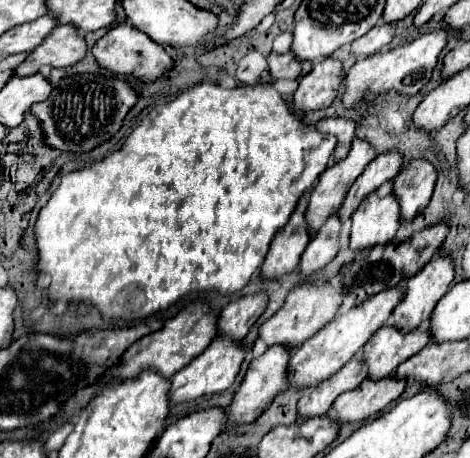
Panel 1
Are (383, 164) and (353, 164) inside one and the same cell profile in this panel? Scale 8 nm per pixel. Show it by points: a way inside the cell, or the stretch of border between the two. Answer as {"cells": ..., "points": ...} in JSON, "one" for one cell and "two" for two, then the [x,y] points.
{"cells":"two","points":[[338,212],[355,180],[378,155]]}

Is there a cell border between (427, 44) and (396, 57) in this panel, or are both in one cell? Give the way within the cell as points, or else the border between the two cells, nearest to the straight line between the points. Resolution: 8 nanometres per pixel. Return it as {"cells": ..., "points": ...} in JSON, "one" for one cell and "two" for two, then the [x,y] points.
{"cells":"one","points":[[410,51]]}

